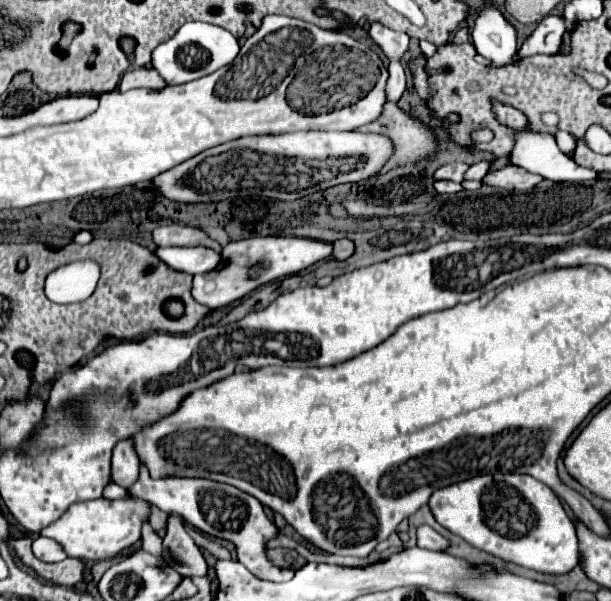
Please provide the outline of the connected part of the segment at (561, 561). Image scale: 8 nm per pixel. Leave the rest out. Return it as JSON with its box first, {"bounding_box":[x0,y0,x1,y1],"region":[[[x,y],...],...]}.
{"bounding_box":[429,474,579,574],"region":[[[483,474],[435,490],[429,498],[435,520],[471,546],[505,562],[545,574],[565,574],[579,562],[575,526],[551,488],[523,474]]]}

